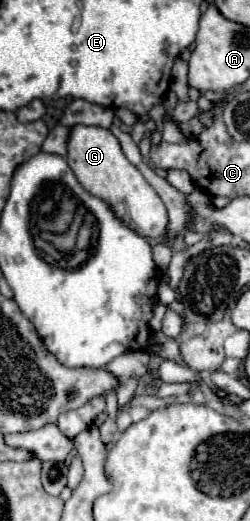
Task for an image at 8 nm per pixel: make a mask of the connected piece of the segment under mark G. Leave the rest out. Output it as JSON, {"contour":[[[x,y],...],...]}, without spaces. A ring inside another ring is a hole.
{"contour":[[[74,125],[68,135],[68,157],[66,157],[70,169],[74,171],[76,179],[82,183],[82,187],[104,199],[112,205],[114,213],[138,235],[142,237],[160,237],[166,231],[168,215],[162,199],[156,195],[156,191],[144,181],[142,173],[126,159],[124,151],[120,149],[120,143],[110,133],[110,129],[104,127],[86,127],[86,125]]]}

